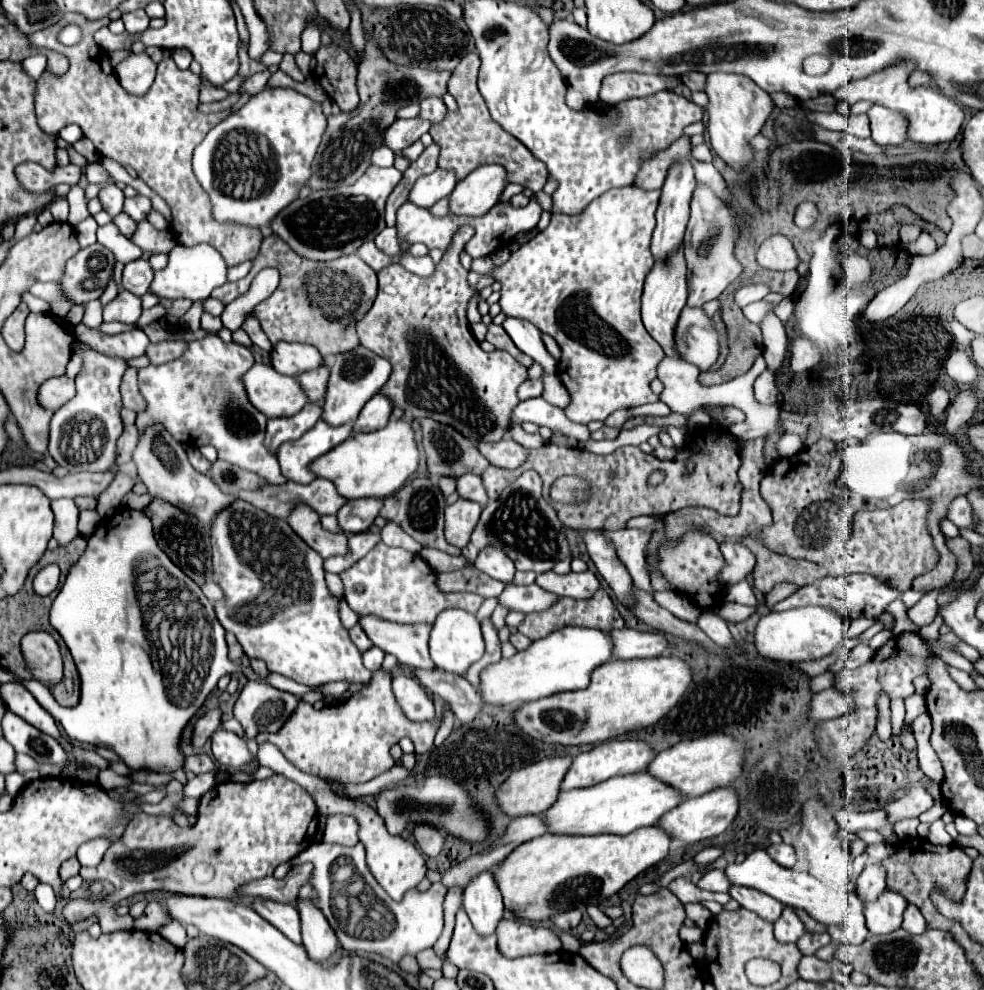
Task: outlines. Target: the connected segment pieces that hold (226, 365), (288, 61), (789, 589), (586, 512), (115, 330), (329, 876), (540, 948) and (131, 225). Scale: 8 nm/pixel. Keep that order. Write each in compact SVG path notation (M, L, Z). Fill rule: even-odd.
M207 336L201 340L189 342L189 348L183 356L179 356L173 362L161 364L161 366L147 366L139 370L139 390L143 392L143 398L147 400L147 410L137 414L137 430L139 434L149 428L151 424L161 424L175 440L179 442L189 442L191 446L205 446L211 444L217 448L217 458L231 462L239 468L251 470L257 476L265 478L271 484L285 484L287 480L283 478L277 458L263 446L265 440L265 426L267 418L251 406L247 400L241 376L255 364L253 354L235 342L225 344L219 336Z
M283 54L283 62L279 64L279 68L281 68L285 74L289 74L295 82L303 82L303 80L305 80L305 76L301 74L301 70L299 70L297 64L295 64L293 54Z
M781 582L781 584L777 584L777 586L767 594L765 606L771 606L771 604L775 604L775 602L781 602L783 598L791 596L797 588L799 588L799 586L795 586L793 582Z
M709 426L701 434L695 434L695 446L701 450L695 452L695 470L689 478L683 476L685 472L685 462L661 462L651 454L645 454L637 446L623 446L615 450L609 456L597 456L587 450L579 448L559 448L553 444L545 444L539 450L529 450L527 460L515 468L515 470L503 470L499 466L489 466L481 478L483 486L487 490L489 500L497 500L499 492L503 490L503 484L509 484L515 480L521 472L533 468L539 472L543 480L543 496L551 502L549 488L551 484L561 478L561 476L577 476L589 482L589 500L587 502L577 502L577 504L559 504L553 502L559 520L575 530L621 530L625 528L625 522L633 516L657 516L657 514L667 514L675 512L677 508L687 508L687 506L705 506L713 508L723 516L737 516L739 504L741 504L741 492L743 486L737 478L737 470L741 465L741 459L737 450L733 448L733 436L723 430L721 426ZM653 470L663 470L667 474L665 482L651 488L647 484L647 476ZM609 474L615 474L609 478Z
M103 322L103 324L99 326L99 330L101 330L101 332L105 332L105 334L121 334L121 332L135 330L135 328L137 328L137 324L131 324L131 326L127 326L127 324L123 324L123 322L111 322L111 324Z
M313 842L306 850L291 859L291 868L299 862L315 864L311 884L319 894L319 908L327 916L329 924L333 926L341 946L349 954L381 954L391 962L399 962L405 954L415 956L417 952L431 948L443 930L443 900L447 888L441 882L431 884L427 892L409 890L401 902L395 902L379 888L377 880L367 868L365 862L365 848L361 842L355 846L341 846L341 844L327 844L327 842ZM339 862L347 862L353 866L355 874L351 882L335 884L337 878L333 876L333 868L337 870Z
M501 920L497 946L501 954L551 954L561 950L561 940L551 928L519 924L519 920Z
M121 212L121 214L117 214L115 218L113 218L113 222L117 224L117 228L121 230L121 234L123 236L127 236L127 238L131 238L131 234L135 232L135 222L131 220L131 216L127 216L125 212Z

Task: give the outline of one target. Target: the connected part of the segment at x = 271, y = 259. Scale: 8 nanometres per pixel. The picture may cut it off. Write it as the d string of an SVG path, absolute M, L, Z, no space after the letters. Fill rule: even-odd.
M279 236L263 238L257 258L253 260L253 270L237 282L225 282L223 286L213 290L213 298L229 304L243 292L247 292L251 280L263 268L275 268L281 274L281 282L277 290L257 304L255 316L261 322L263 332L271 340L277 342L303 342L311 344L319 350L321 356L335 356L341 352L351 352L359 346L359 338L355 332L355 322L365 316L377 296L377 274L363 264L355 254L343 256L331 262L315 262L301 258L295 254Z

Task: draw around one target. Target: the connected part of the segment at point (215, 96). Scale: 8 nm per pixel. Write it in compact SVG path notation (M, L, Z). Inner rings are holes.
M203 78L203 88L201 88L201 98L199 98L199 102L215 102L215 100L223 100L223 98L227 98L227 96L229 96L229 94L227 94L225 90L211 86L211 84Z

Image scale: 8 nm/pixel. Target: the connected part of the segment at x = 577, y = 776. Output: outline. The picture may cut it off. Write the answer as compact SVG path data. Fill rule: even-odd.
M609 740L609 742L603 742L603 744L595 746L589 752L581 752L581 754L573 756L571 768L567 770L567 776L563 778L561 786L563 786L563 790L587 788L587 786L605 782L613 776L625 776L625 774L641 772L641 770L647 768L647 764L653 758L655 758L655 752L647 742L641 742L641 740Z

